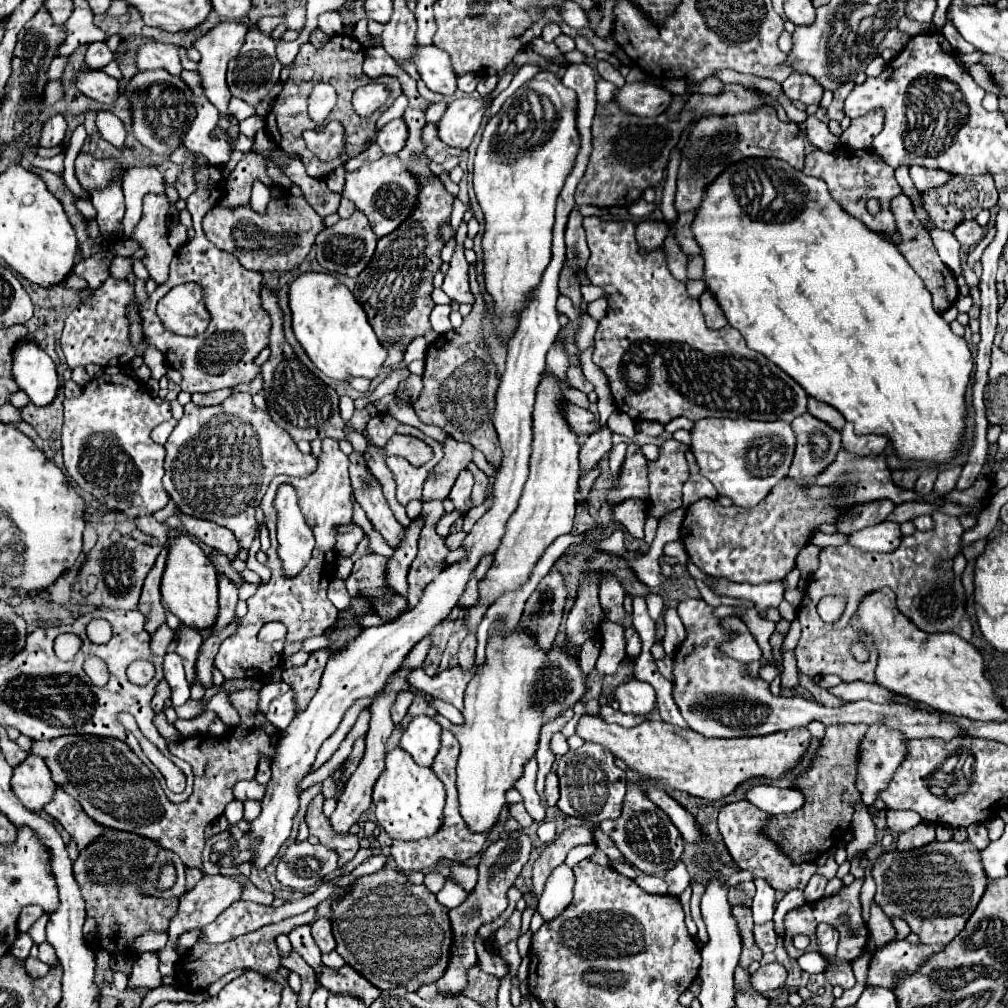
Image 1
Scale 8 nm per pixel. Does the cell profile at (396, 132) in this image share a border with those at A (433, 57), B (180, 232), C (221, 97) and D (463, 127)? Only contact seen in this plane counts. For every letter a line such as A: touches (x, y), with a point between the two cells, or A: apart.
A: apart
B: apart
C: apart
D: apart

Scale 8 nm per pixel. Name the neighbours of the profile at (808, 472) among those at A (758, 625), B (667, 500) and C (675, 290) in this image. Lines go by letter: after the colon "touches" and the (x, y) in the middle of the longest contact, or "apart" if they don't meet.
A: apart
B: apart
C: touches (798, 415)

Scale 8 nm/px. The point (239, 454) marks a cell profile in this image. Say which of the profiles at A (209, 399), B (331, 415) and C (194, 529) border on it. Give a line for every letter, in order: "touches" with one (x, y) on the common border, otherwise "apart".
A: touches (211, 405)
B: touches (282, 427)
C: touches (216, 523)

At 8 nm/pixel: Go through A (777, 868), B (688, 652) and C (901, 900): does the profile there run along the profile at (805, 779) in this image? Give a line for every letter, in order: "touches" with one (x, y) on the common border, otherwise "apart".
A: touches (780, 848)
B: touches (847, 723)
C: apart

